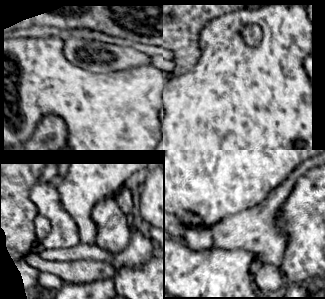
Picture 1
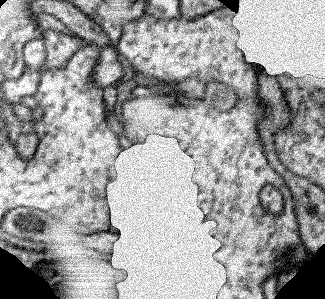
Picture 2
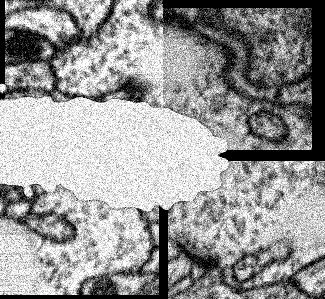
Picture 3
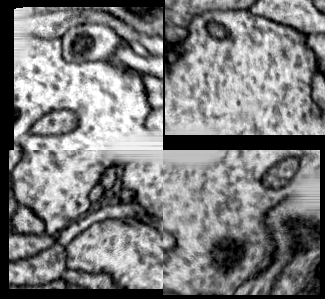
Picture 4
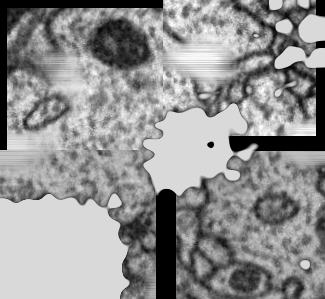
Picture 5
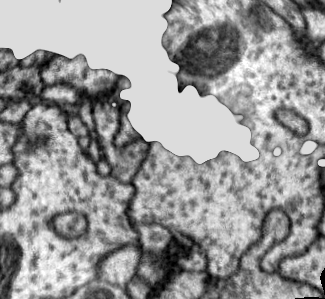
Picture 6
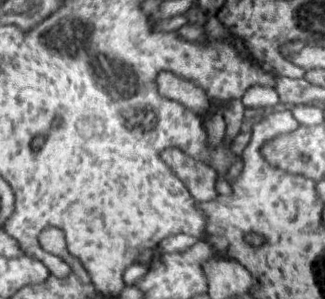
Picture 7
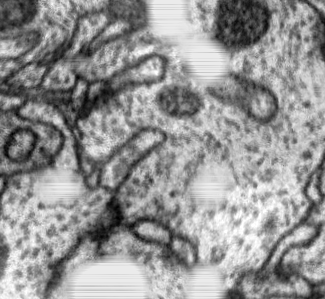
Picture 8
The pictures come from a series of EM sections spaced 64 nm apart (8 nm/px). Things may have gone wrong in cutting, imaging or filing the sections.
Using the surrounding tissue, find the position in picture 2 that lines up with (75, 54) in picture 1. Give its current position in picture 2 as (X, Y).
(18, 217)

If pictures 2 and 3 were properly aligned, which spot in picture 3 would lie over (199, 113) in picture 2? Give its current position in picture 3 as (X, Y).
(161, 91)

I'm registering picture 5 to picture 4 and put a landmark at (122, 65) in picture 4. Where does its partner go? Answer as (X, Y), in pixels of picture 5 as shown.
(206, 251)

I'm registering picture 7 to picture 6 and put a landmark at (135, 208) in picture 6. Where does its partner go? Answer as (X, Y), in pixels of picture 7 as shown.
(190, 222)

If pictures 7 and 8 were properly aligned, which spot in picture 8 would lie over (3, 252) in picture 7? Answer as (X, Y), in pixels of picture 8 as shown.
(317, 238)

